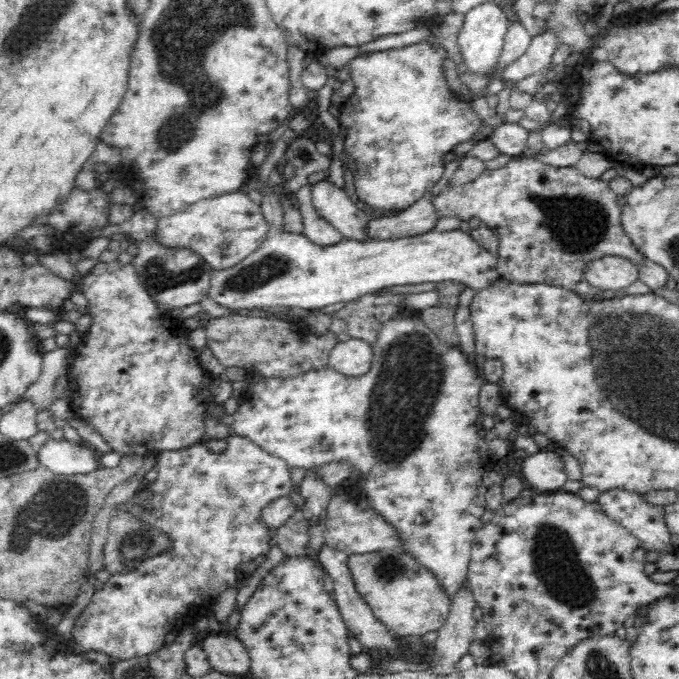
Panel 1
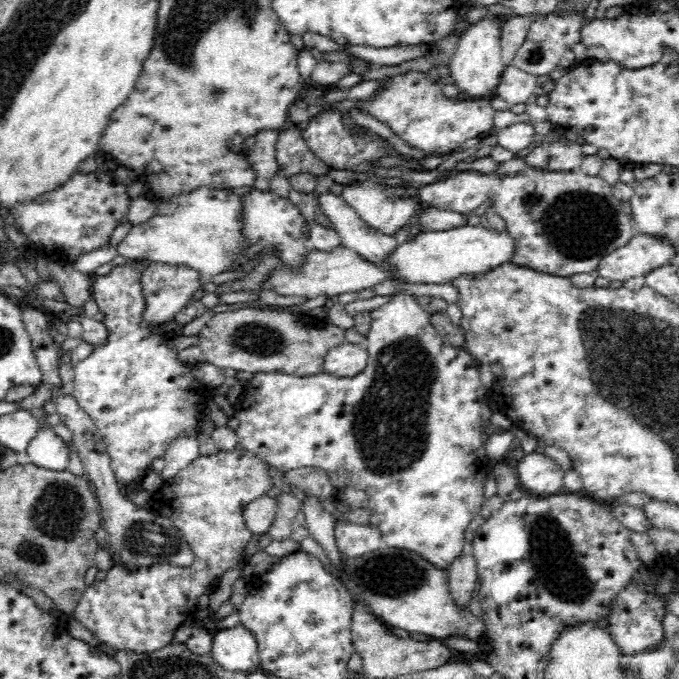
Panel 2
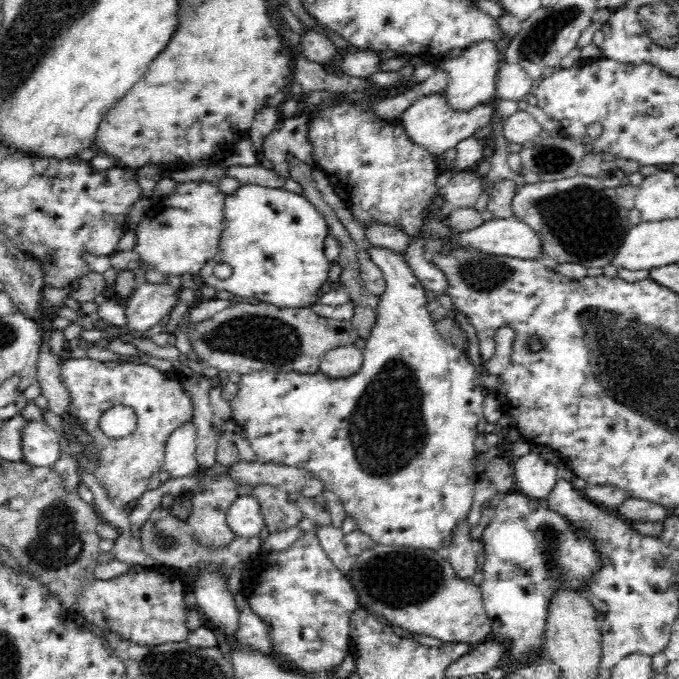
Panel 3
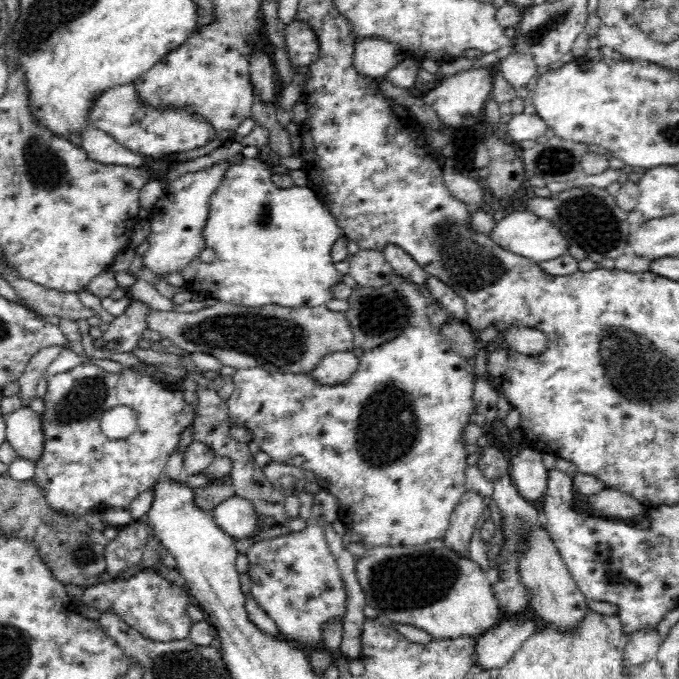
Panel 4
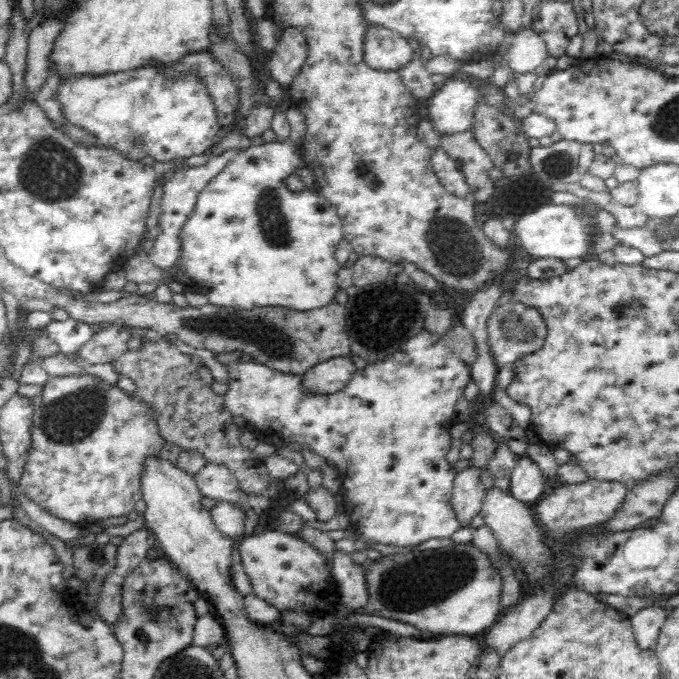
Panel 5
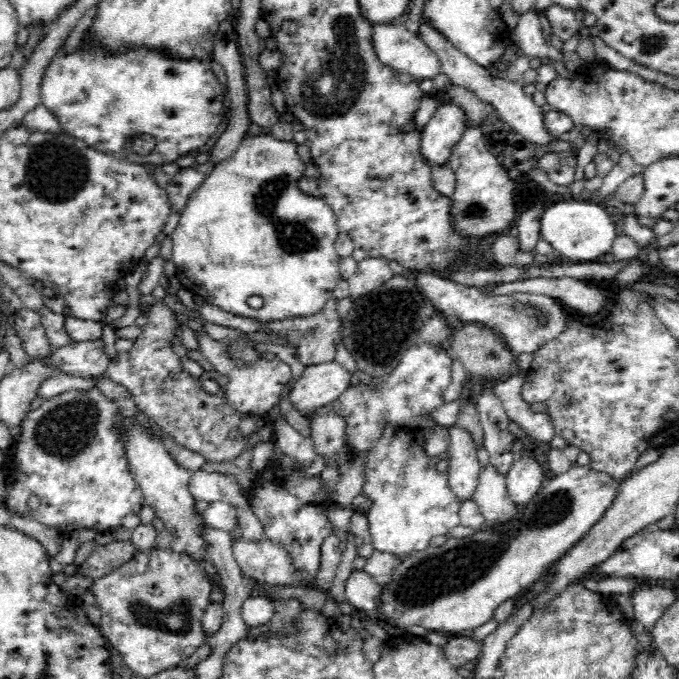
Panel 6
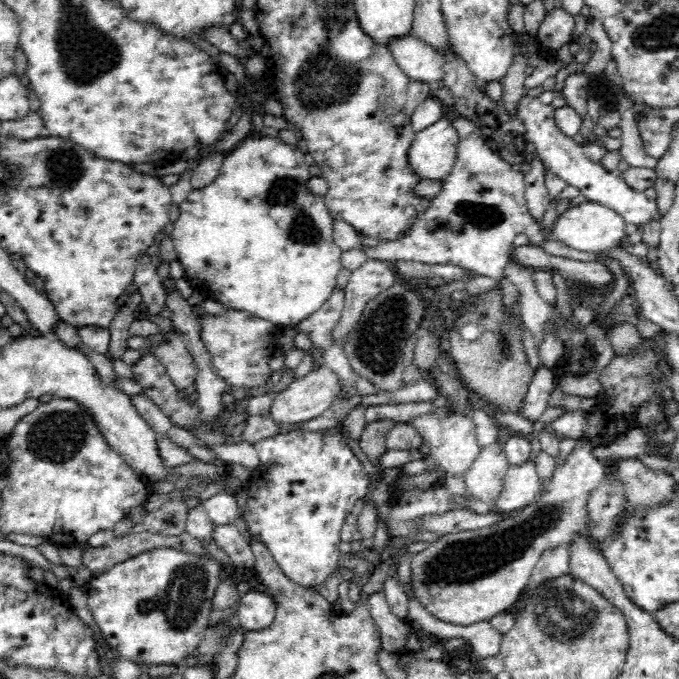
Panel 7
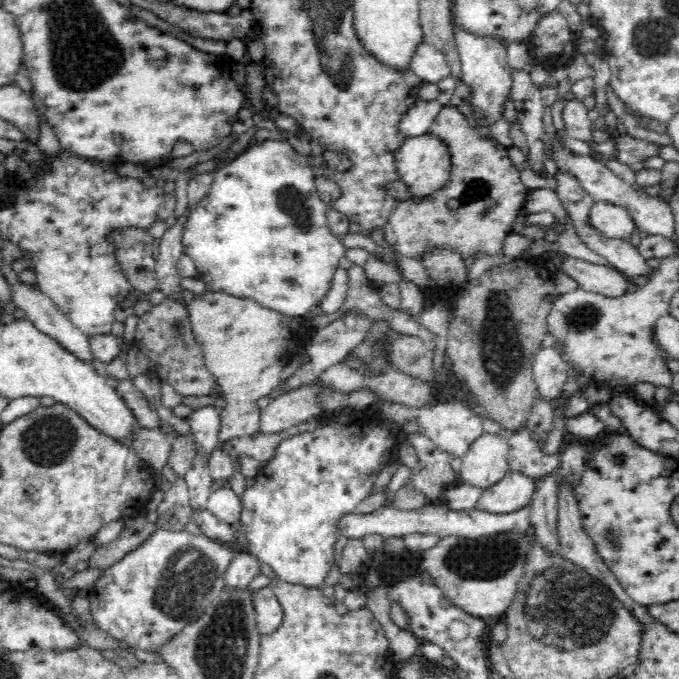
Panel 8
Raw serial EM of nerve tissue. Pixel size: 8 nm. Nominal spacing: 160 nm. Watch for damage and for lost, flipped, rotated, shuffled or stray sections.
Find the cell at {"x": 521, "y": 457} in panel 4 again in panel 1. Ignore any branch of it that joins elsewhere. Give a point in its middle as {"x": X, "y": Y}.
{"x": 546, "y": 472}

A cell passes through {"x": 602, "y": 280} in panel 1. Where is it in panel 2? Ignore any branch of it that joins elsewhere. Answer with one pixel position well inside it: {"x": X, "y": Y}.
{"x": 643, "y": 255}

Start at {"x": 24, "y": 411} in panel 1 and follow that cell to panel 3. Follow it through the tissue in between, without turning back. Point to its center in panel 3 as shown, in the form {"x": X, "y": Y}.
{"x": 9, "y": 448}

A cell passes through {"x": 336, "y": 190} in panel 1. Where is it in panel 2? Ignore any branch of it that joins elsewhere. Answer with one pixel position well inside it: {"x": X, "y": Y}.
{"x": 374, "y": 246}

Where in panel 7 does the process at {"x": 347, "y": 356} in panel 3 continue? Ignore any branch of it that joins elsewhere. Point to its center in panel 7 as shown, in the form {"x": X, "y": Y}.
{"x": 308, "y": 398}

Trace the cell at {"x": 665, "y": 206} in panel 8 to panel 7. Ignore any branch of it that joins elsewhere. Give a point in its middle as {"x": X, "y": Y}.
{"x": 565, "y": 159}

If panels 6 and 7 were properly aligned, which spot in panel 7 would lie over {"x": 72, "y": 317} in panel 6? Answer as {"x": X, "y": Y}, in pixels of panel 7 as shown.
{"x": 72, "y": 317}

